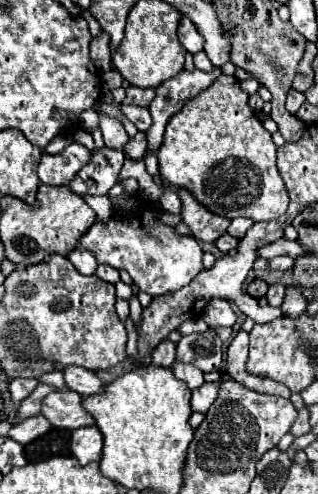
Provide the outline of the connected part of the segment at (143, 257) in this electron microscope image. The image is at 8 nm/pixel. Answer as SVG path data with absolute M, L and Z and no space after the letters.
M139 202L137 208L119 210L117 216L123 219L112 216L105 223L95 220L95 224L81 236L79 246L93 252L99 264L127 270L139 290L151 296L167 294L187 286L203 270L203 250L197 240L191 236L181 236L175 228L165 226L151 202Z

